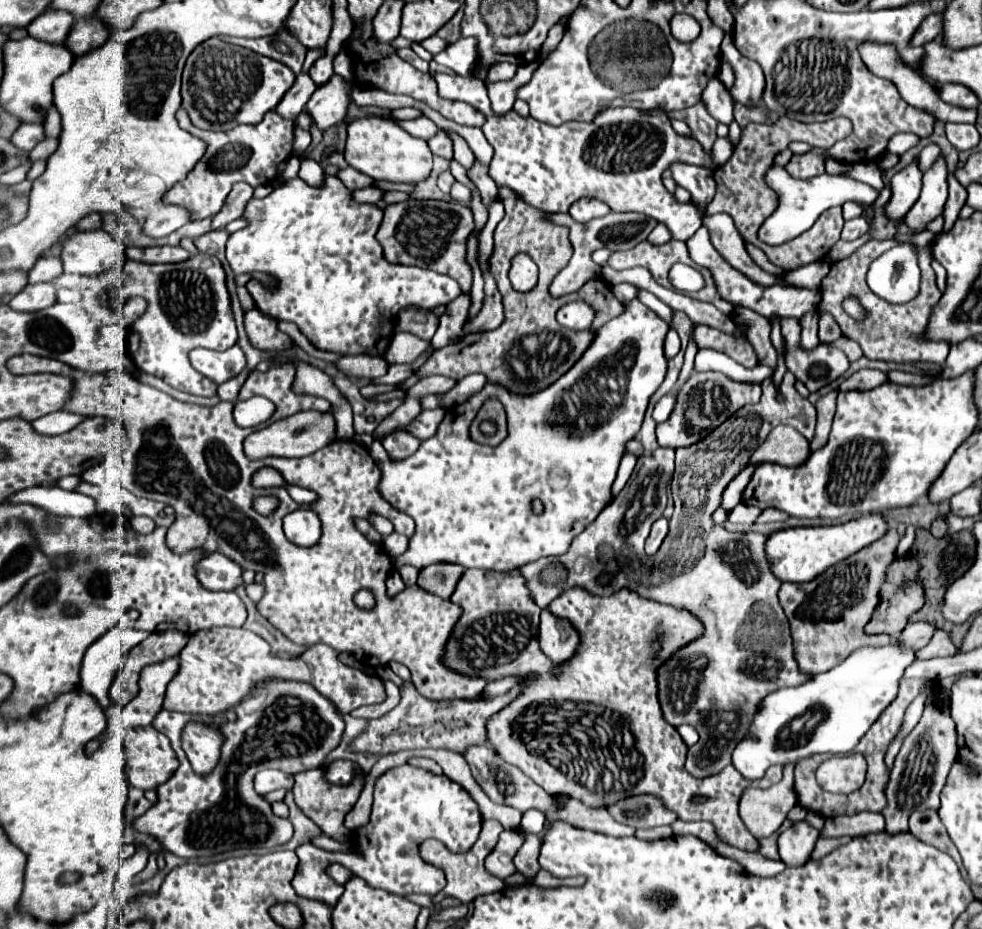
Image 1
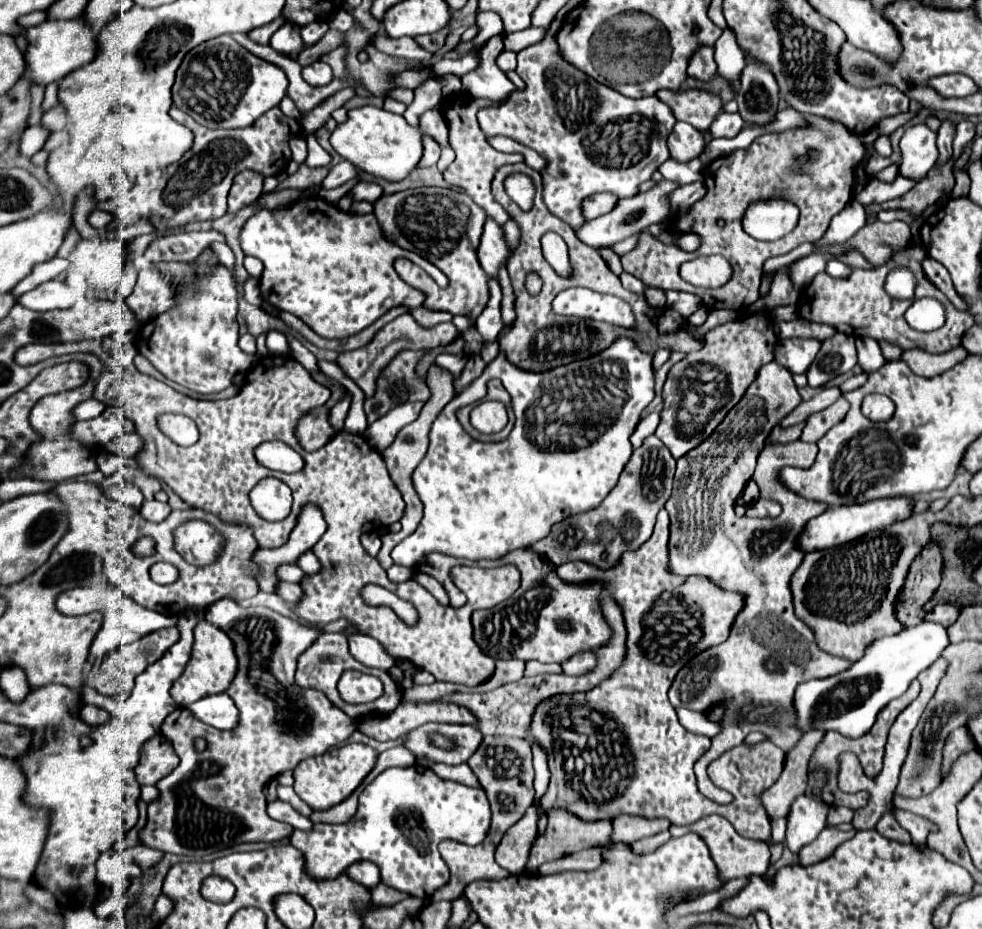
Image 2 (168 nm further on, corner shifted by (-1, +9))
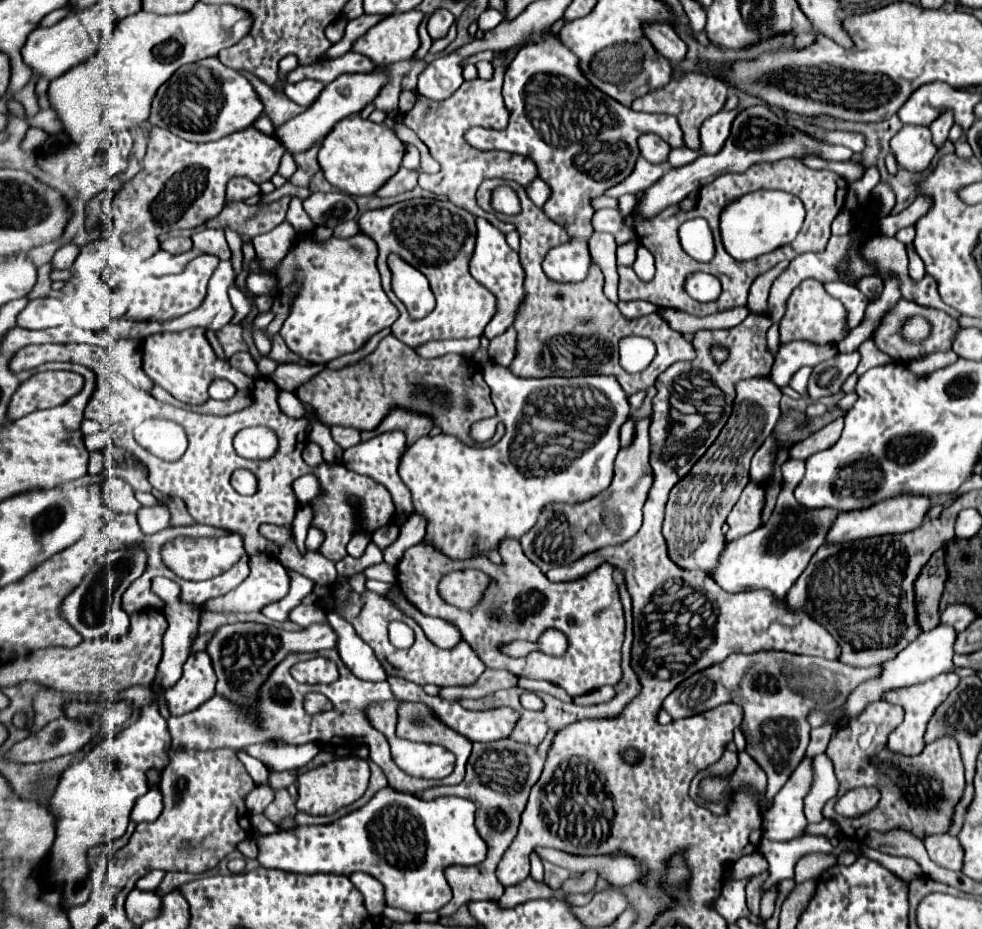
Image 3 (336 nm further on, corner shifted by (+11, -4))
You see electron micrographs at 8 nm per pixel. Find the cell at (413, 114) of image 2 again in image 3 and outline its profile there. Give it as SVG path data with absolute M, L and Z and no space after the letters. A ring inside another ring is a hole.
M405 143L405 157L403 157L403 167L407 169L419 169L419 155L415 153L415 147Z

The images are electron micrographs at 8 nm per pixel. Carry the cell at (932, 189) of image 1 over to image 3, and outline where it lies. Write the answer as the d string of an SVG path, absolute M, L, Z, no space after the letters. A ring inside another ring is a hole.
M945 111L939 119L935 119L929 129L931 129L931 135L933 135L933 143L937 149L941 149L947 141L947 135L949 135L949 129L953 125L953 115L949 111Z

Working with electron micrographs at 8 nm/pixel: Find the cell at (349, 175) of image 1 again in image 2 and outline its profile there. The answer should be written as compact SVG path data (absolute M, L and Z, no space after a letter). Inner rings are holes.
M343 160L329 170L327 178L321 182L321 188L337 188L337 186L341 186L353 178L355 178L355 168Z

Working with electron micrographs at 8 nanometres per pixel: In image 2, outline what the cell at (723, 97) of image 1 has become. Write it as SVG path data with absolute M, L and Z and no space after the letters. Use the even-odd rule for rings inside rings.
M699 46L689 58L687 74L697 80L703 80L703 82L711 80L717 74L717 64L713 60L713 52L715 52L713 46Z

